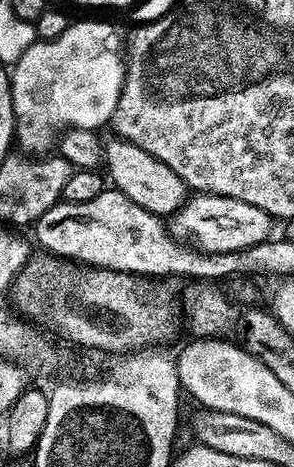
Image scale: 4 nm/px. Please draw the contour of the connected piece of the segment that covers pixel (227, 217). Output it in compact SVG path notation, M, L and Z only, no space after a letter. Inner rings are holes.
M213 194L193 195L172 222L177 237L186 236L193 241L193 245L208 254L236 254L257 247L273 235L273 226L276 226L275 219L260 208L254 208L245 201L216 197Z

